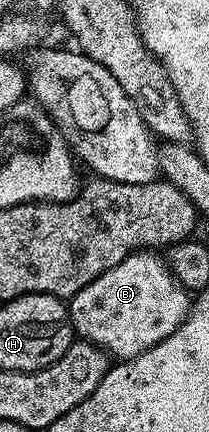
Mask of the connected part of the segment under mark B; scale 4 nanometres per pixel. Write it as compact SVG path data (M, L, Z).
M138 248L68 299L73 333L105 351L113 360L134 358L167 340L189 315L190 291L177 283L166 259L149 248Z

